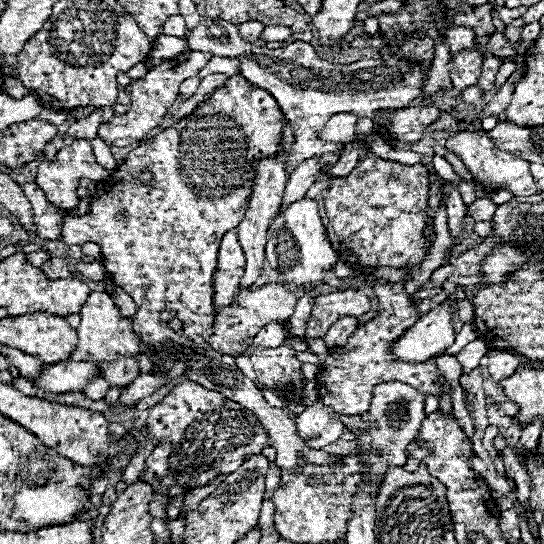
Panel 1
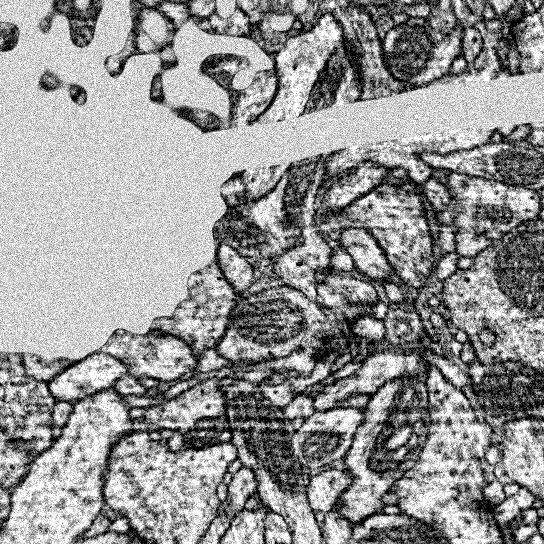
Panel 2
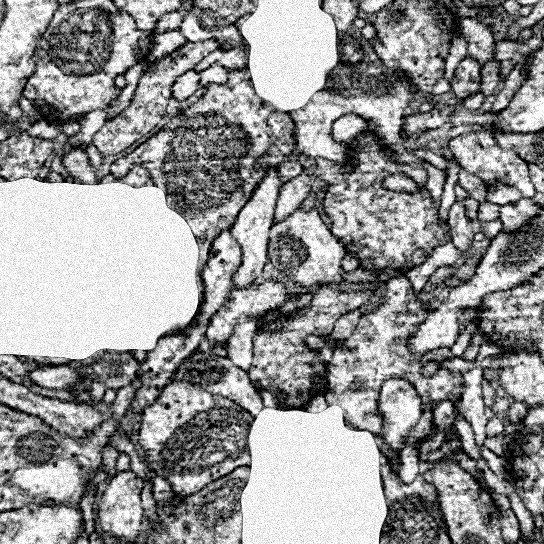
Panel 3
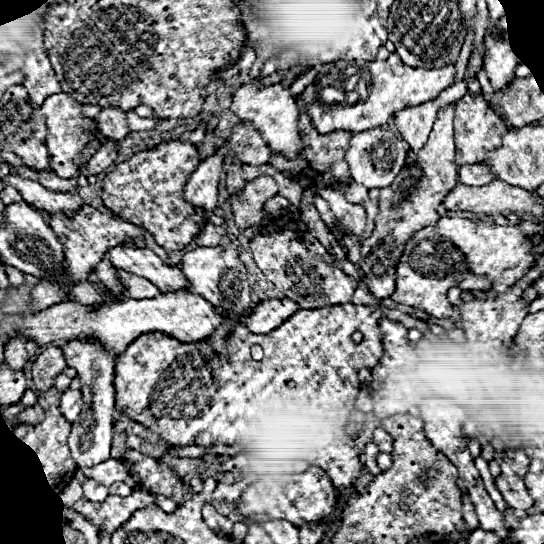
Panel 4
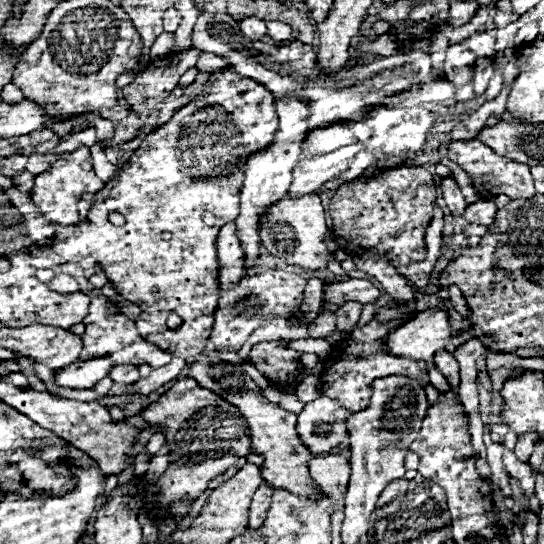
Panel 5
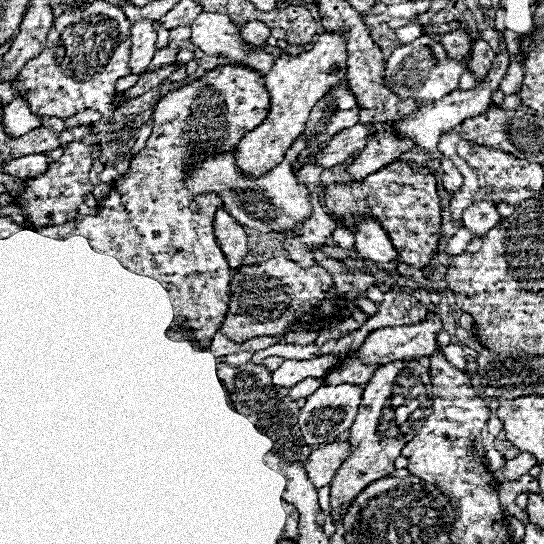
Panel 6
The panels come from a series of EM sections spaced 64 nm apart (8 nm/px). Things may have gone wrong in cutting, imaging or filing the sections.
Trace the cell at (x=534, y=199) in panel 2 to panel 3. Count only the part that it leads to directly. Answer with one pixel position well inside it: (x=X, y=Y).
(x=479, y=154)

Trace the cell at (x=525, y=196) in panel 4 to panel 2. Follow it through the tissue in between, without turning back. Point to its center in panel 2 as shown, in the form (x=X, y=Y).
(x=244, y=485)

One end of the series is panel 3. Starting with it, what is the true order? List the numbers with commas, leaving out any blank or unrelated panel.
3, 1, 5, 4, 6, 2

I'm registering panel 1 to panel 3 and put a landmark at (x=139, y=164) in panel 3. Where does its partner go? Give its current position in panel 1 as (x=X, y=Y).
(x=146, y=161)

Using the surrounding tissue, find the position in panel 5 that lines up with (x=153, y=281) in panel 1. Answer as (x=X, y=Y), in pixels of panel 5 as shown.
(x=150, y=284)

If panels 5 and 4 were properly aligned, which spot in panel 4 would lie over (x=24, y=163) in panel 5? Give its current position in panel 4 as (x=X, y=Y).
(x=293, y=543)

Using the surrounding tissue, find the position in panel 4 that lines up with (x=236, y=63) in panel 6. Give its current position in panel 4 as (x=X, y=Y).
(x=111, y=399)

